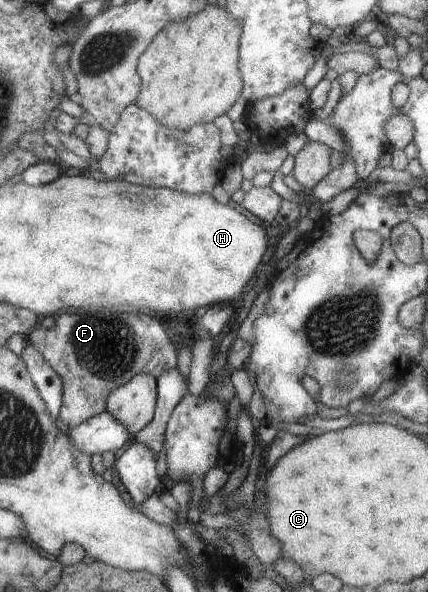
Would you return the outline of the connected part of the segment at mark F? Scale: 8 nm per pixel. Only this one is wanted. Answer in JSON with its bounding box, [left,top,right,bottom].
[27,309,177,429]

